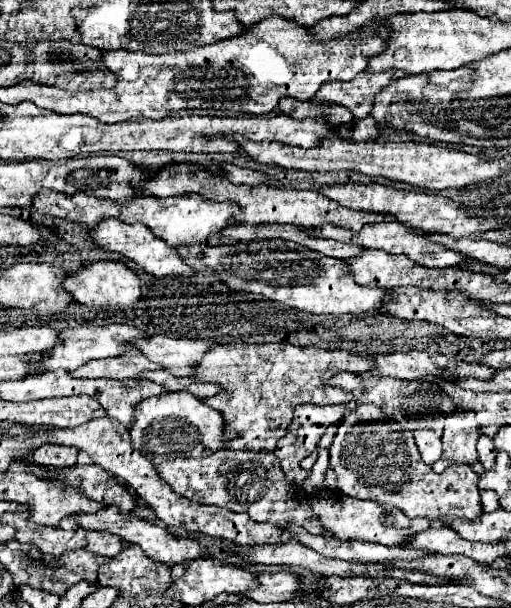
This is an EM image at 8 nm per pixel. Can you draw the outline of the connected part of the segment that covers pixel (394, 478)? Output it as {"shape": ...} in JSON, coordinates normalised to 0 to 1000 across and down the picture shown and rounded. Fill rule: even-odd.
{"shape":[[[703,663],[667,692],[644,738],[644,765],[659,778],[659,798],[675,814],[761,827],[800,850],[828,850],[859,860],[871,854],[937,854],[945,847],[933,801],[937,781],[918,765],[886,765],[855,781],[828,762],[800,709],[726,709],[726,692],[738,692],[738,669]]]}

